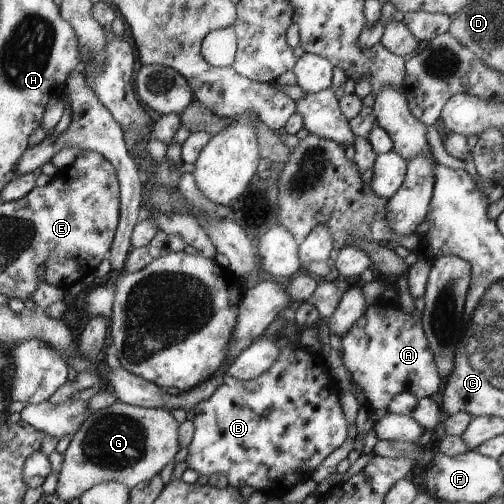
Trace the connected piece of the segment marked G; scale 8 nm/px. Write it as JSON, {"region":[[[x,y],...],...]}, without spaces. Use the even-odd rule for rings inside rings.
{"region":[[[116,401],[111,406],[93,411],[84,420],[82,428],[76,432],[64,452],[64,461],[55,490],[56,496],[64,502],[69,502],[82,496],[84,492],[100,482],[122,482],[131,489],[140,482],[152,480],[167,464],[174,462],[176,454],[181,449],[178,442],[179,426],[169,409],[144,408]]]}

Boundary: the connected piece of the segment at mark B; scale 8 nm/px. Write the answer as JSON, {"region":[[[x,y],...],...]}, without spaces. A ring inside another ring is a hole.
{"region":[[[298,345],[281,350],[276,362],[256,378],[243,381],[226,374],[222,386],[194,408],[195,431],[188,445],[186,464],[202,476],[226,474],[234,488],[248,486],[269,497],[282,498],[297,483],[310,479],[322,460],[344,444],[349,424],[340,404],[340,393],[322,354]]]}

